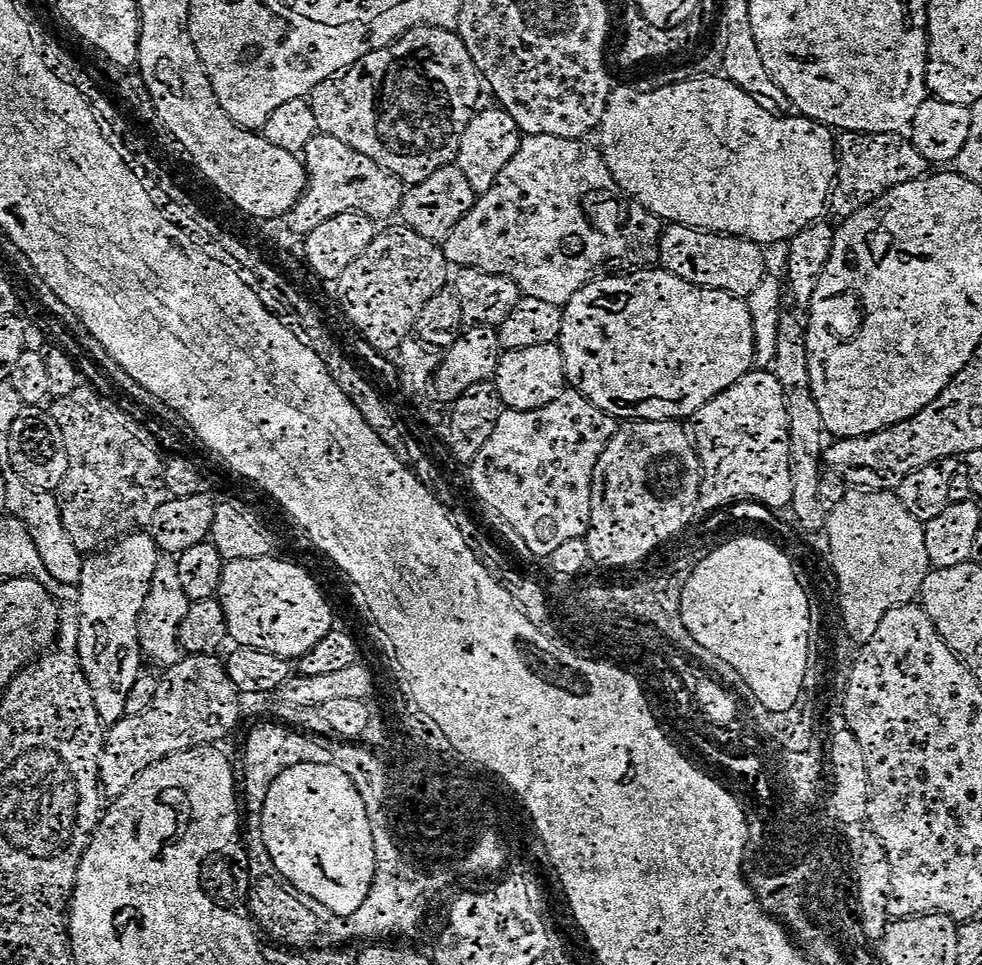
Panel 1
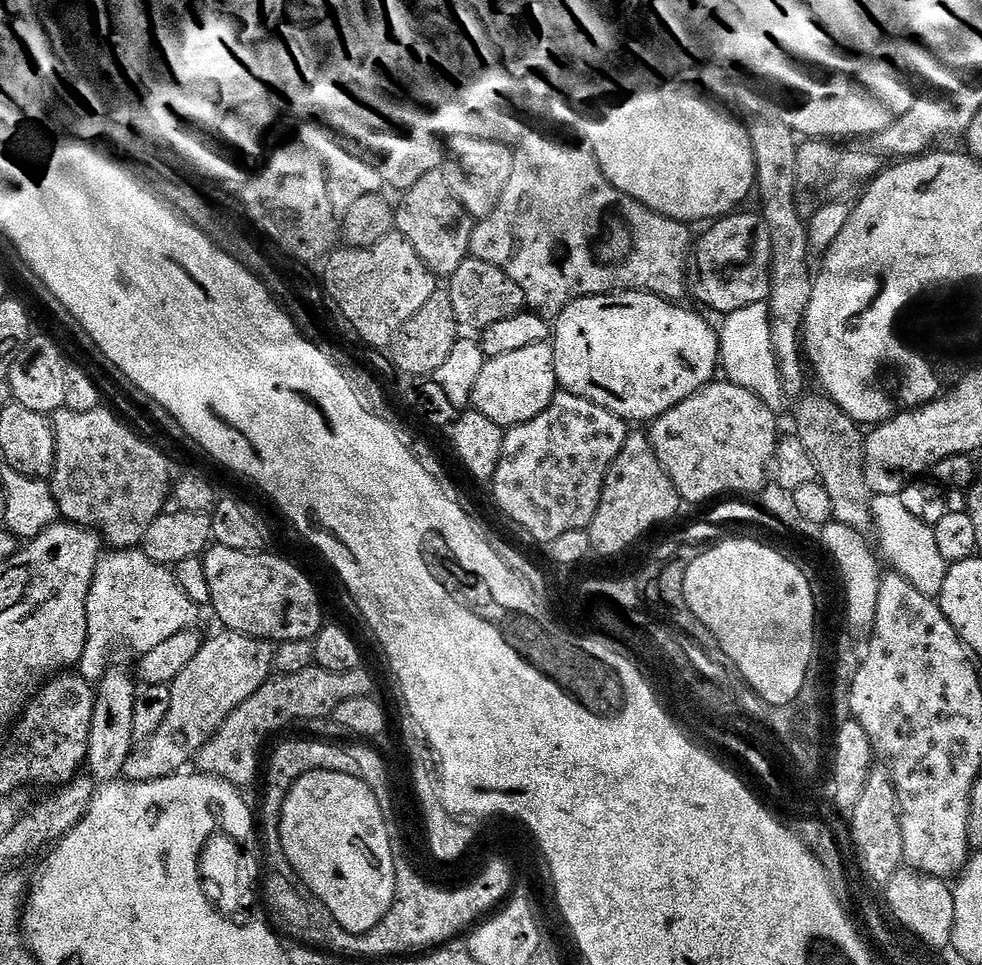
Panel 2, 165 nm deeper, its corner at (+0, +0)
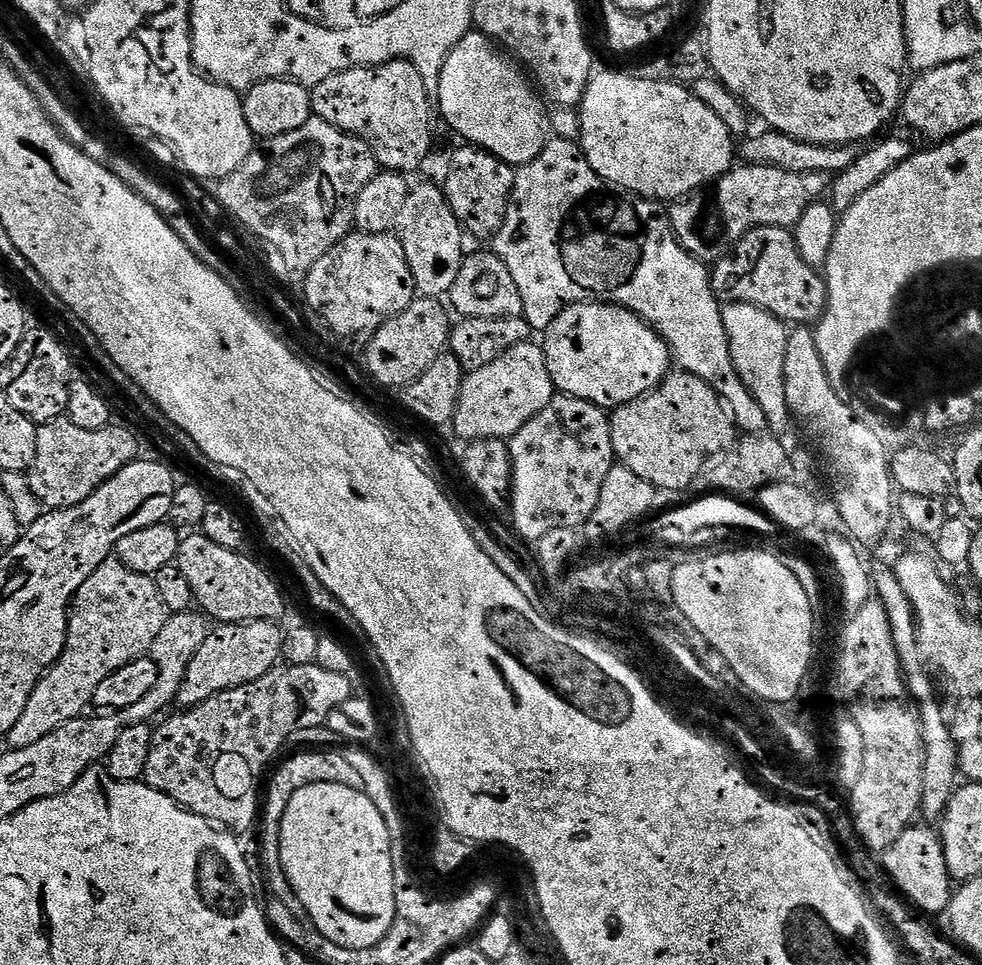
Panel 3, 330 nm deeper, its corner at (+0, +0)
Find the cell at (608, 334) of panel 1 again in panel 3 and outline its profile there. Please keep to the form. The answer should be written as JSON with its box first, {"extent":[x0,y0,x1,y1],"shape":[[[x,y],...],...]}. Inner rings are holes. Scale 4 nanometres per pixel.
{"extent":[543,304,674,410],"shape":[[[571,304],[569,308],[562,310],[562,314],[558,314],[558,318],[554,318],[543,336],[546,370],[552,379],[553,389],[565,396],[582,398],[605,410],[615,410],[623,404],[633,404],[634,401],[641,400],[670,375],[674,364],[672,351],[668,348],[668,343],[660,337],[660,333],[641,316],[635,316],[629,308],[619,308],[616,304]]]}

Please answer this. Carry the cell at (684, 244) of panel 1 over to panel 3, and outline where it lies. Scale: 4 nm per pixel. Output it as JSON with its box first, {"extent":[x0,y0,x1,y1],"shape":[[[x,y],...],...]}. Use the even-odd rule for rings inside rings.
{"extent":[711,226,828,326],"shape":[[[766,226],[751,228],[720,260],[711,265],[712,288],[725,305],[752,304],[761,308],[788,326],[812,326],[828,309],[828,282],[817,269],[811,268],[798,254],[795,235],[789,229]]]}

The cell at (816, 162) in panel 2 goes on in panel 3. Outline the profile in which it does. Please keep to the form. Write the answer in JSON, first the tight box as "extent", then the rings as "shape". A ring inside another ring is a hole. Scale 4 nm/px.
{"extent":[670,163,830,266],"shape":[[[741,163],[733,166],[724,176],[715,181],[707,190],[691,192],[683,200],[677,200],[671,205],[670,219],[672,229],[678,238],[680,245],[694,258],[703,260],[705,264],[711,266],[720,260],[727,252],[736,245],[741,238],[746,235],[751,228],[765,228],[774,226],[775,228],[795,229],[796,223],[806,214],[806,210],[811,204],[817,203],[820,196],[829,191],[830,180],[822,172],[795,172],[794,170],[782,170],[769,164]]]}

